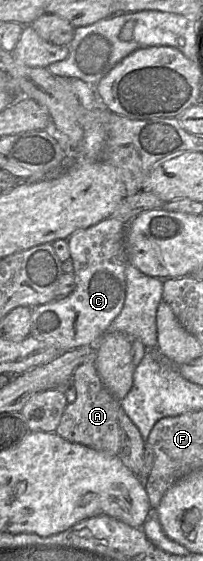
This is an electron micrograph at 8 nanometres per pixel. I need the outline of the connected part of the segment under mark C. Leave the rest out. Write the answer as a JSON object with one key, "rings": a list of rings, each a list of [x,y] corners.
{"rings":[[[109,217],[93,226],[75,231],[67,239],[74,268],[75,289],[64,299],[55,299],[32,308],[30,336],[61,351],[93,345],[100,340],[119,315],[125,301],[127,225]]]}

